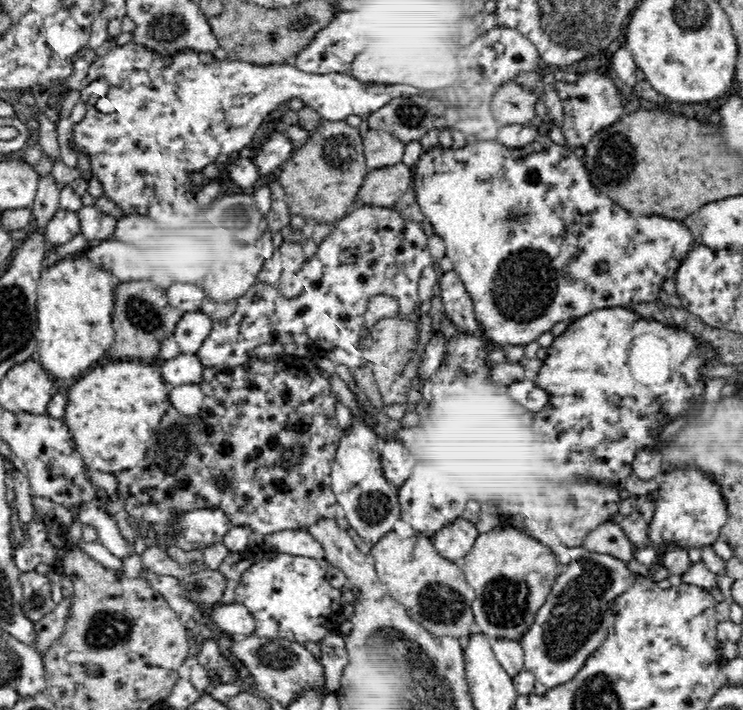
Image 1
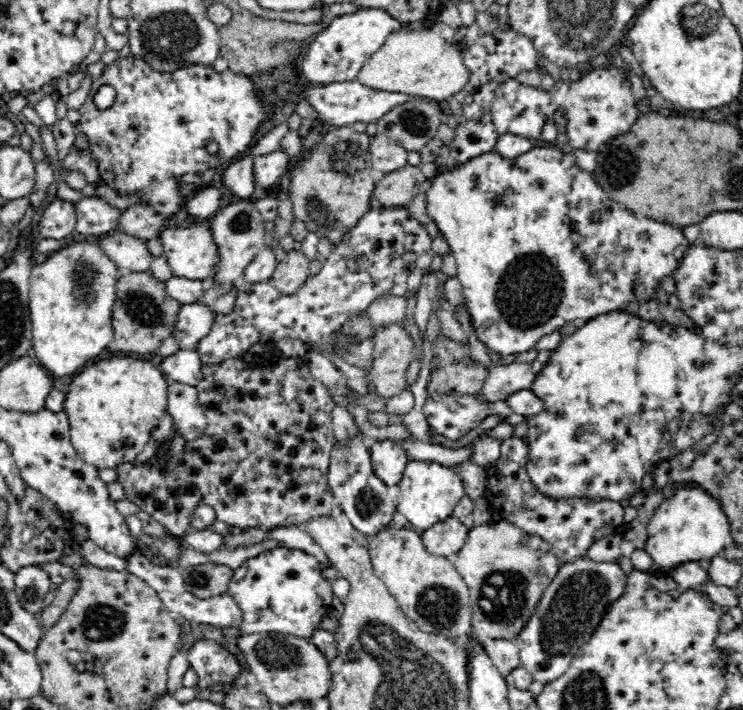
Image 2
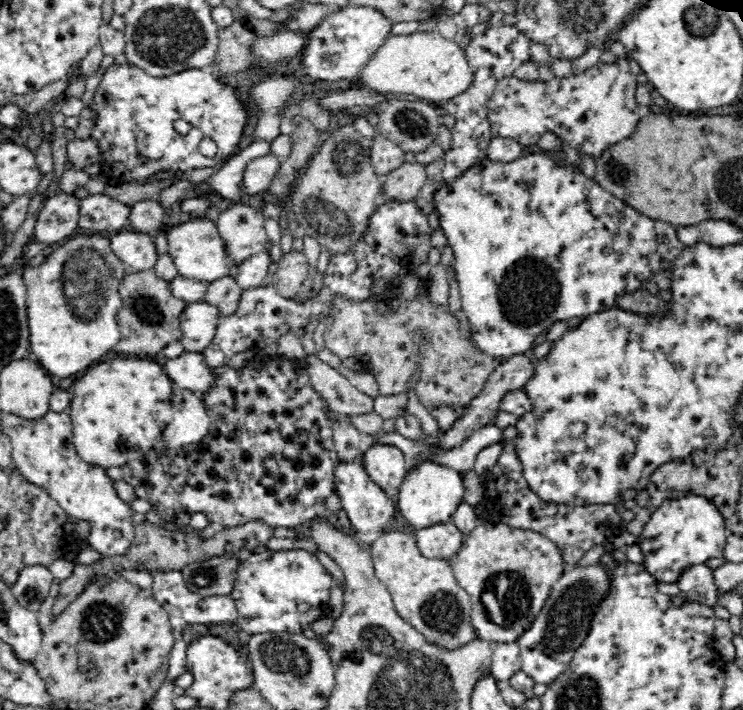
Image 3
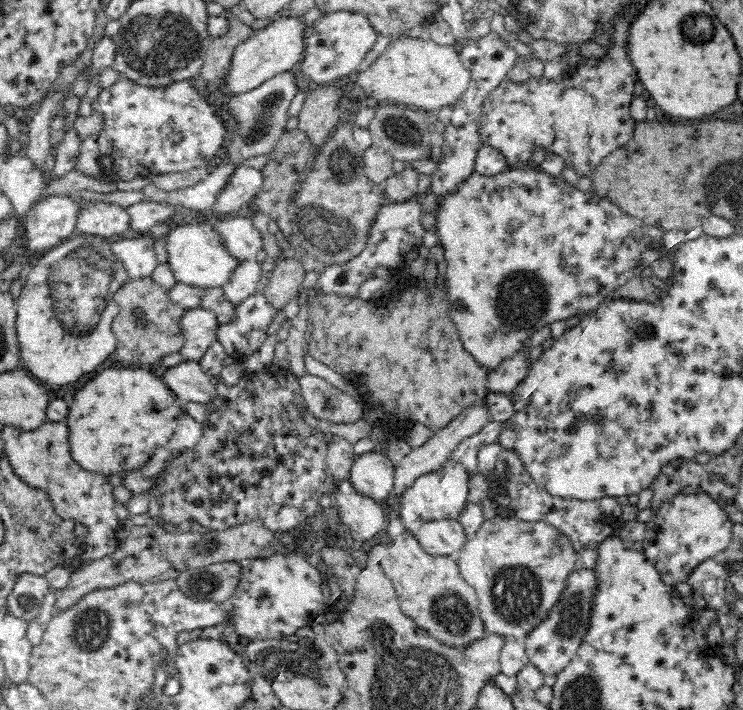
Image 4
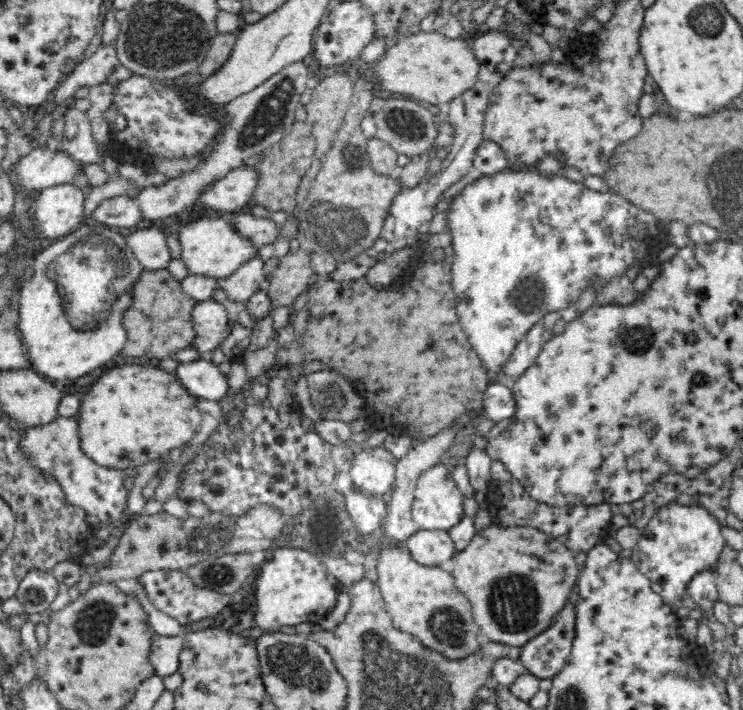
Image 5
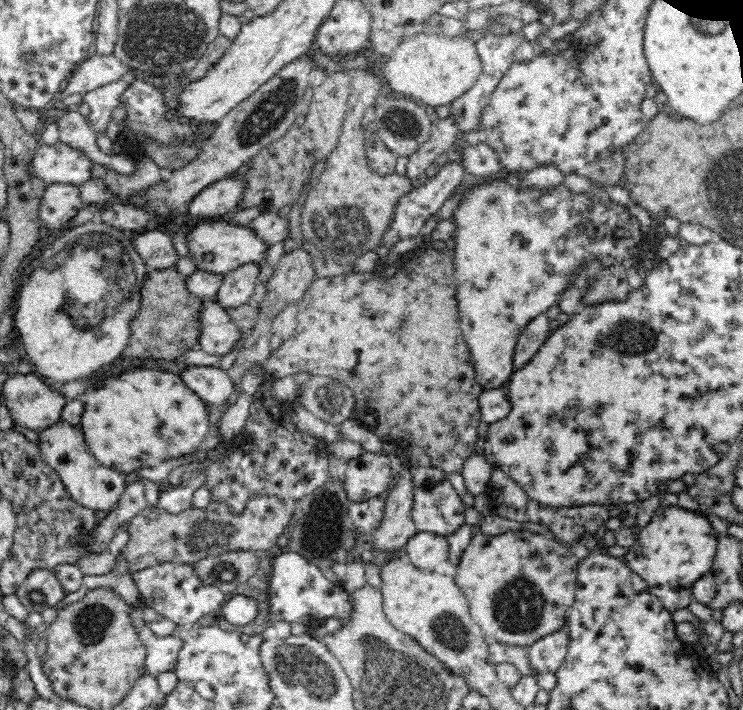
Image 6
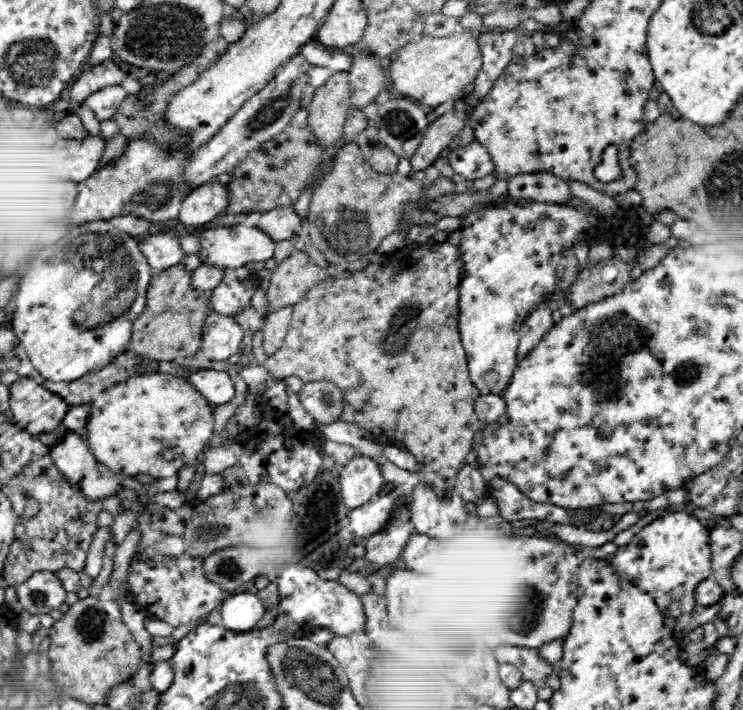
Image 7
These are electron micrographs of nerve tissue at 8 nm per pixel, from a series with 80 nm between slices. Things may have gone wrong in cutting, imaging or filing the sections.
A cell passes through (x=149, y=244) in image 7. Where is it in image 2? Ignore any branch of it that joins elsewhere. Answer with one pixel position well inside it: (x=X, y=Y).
(x=131, y=254)

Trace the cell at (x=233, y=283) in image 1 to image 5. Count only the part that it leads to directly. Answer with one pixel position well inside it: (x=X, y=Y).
(x=259, y=231)

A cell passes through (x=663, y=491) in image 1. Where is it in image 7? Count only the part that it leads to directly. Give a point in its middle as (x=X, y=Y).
(x=668, y=559)

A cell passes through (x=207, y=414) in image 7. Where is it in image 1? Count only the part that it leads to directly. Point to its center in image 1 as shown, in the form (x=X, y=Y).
(x=113, y=414)

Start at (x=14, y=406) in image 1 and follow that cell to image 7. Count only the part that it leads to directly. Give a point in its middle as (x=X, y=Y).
(x=33, y=407)

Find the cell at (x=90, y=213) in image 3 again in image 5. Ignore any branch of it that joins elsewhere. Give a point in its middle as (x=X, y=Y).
(x=125, y=213)

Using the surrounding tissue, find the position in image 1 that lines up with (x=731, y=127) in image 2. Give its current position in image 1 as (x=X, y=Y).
(x=725, y=121)

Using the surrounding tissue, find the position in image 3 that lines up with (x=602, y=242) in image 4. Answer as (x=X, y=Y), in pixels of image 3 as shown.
(x=609, y=235)

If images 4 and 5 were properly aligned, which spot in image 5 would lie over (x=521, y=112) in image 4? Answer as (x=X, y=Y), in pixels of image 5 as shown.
(x=528, y=105)

